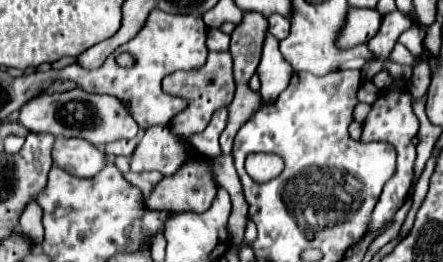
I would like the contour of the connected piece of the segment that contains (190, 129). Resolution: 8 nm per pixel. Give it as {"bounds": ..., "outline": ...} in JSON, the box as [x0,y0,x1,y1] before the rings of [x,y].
{"bounds":[162,52,236,154],"outline":[[[210,52],[204,70],[198,70],[198,72],[174,72],[174,74],[170,74],[170,76],[164,78],[162,88],[164,88],[164,92],[168,92],[168,94],[190,98],[190,106],[188,106],[184,112],[180,112],[180,114],[176,114],[176,116],[172,118],[170,130],[172,130],[174,134],[178,134],[178,138],[180,138],[186,146],[190,146],[190,148],[188,148],[188,154],[198,154],[196,148],[190,144],[190,136],[202,132],[202,130],[208,126],[212,114],[214,114],[218,108],[228,106],[228,104],[232,102],[232,98],[234,98],[234,88],[236,88],[236,84],[234,84],[234,78],[232,78],[232,58],[230,58],[228,52]]]}

